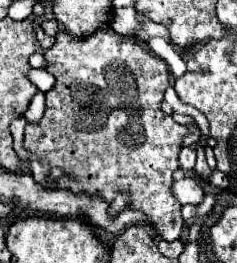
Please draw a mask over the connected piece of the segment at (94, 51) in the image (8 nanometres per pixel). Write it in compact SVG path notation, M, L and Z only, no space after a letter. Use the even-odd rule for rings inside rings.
M105 27L105 29L97 29L95 33L91 33L89 37L73 37L71 33L67 31L59 31L55 35L55 45L51 49L47 49L43 55L47 59L47 71L55 77L55 85L45 93L47 97L47 107L45 107L45 113L41 117L39 123L27 123L25 127L25 149L31 153L29 157L29 169L31 169L31 175L37 183L45 183L47 181L47 175L49 175L49 169L51 167L61 167L65 173L71 175L71 179L63 177L61 183L57 185L63 185L67 189L73 189L75 193L89 193L89 195L101 195L105 201L111 203L111 209L109 213L111 215L117 215L117 211L121 211L123 207L131 205L133 209L141 209L153 223L155 223L155 231L161 233L161 237L165 237L167 241L175 241L179 239L181 235L181 227L183 227L183 217L181 217L181 203L175 199L173 191L171 191L171 185L173 185L173 171L179 169L179 151L183 147L183 137L187 135L187 127L175 123L171 119L171 115L165 115L161 111L161 101L163 101L163 93L165 89L169 87L169 69L167 69L167 63L163 59L159 59L157 55L149 53L135 37L127 37L127 35L119 35L115 33L111 27Z

